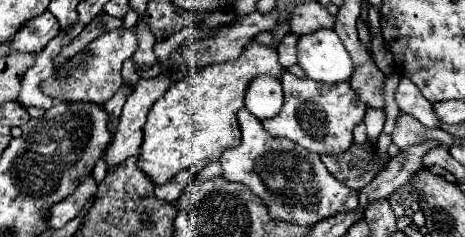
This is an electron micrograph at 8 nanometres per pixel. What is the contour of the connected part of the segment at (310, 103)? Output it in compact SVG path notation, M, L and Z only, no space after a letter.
M289 71L283 73L281 83L283 83L283 93L285 93L283 109L277 117L263 121L263 127L267 129L269 135L291 139L293 143L297 143L303 149L313 151L317 155L325 155L325 153L337 155L337 153L347 151L353 145L353 129L355 129L355 125L359 125L363 121L367 109L365 109L365 103L361 103L361 99L357 99L357 93L349 87L349 83L317 83L307 77L295 77Z

